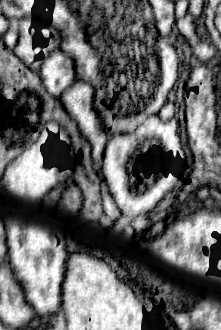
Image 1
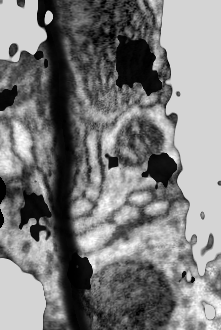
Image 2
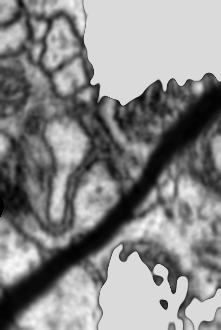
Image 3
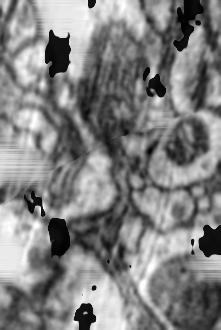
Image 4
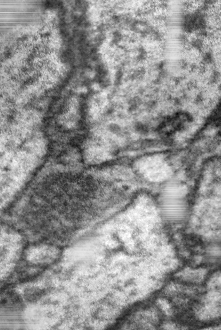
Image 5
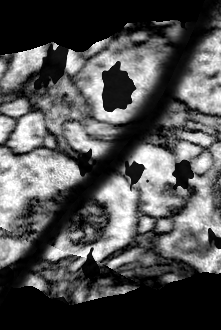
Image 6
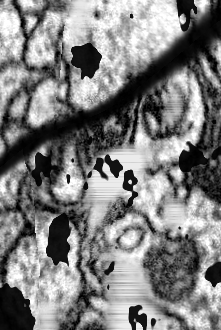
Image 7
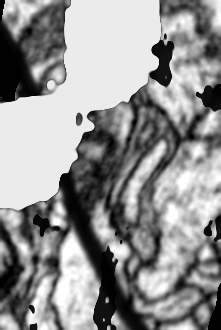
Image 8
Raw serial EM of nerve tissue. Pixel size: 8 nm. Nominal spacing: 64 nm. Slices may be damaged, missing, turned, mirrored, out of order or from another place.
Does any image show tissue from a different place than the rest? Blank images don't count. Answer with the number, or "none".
5

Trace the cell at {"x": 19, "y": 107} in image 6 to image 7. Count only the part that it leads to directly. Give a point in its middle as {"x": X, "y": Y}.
{"x": 19, "y": 108}

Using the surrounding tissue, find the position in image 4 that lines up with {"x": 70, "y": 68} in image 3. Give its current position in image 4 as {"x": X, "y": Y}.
{"x": 35, "y": 51}

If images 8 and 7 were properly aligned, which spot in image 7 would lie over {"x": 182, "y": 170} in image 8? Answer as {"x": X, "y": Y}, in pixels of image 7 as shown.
{"x": 6, "y": 182}

